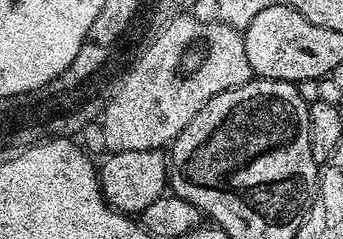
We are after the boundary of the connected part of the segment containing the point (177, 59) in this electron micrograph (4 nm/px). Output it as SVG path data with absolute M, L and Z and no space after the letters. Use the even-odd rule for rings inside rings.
M178 20L178 23L174 23L173 27L170 27L169 31L166 31L165 35L158 40L158 43L154 44L154 47L146 52L145 59L141 61L141 64L138 64L138 68L134 70L134 73L131 73L130 80L127 80L127 84L122 88L122 92L119 92L118 98L110 105L110 110L107 112L106 118L106 140L109 140L109 144L118 149L165 149L167 146L173 144L174 139L184 130L184 126L188 126L188 122L192 122L192 118L196 118L196 114L201 108L212 98L216 98L216 94L220 94L224 90L232 90L236 86L246 84L251 79L252 73L248 66L248 54L244 54L244 35L237 27L234 27L232 24L221 25L220 22L198 24L193 22L193 20Z

